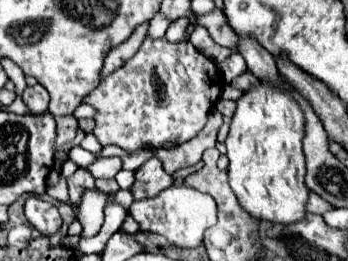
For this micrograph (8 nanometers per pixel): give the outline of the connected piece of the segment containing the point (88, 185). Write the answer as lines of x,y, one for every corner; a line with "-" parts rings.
78,168
70,178
66,178
66,182
68,182
70,202
72,202
72,204
74,204
74,202
80,202
84,190
96,188
96,186
94,186
94,178
92,178
84,168

